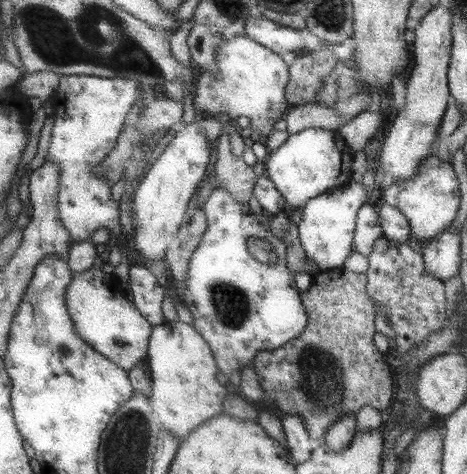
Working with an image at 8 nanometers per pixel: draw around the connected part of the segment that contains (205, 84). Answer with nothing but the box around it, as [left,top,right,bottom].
[194,34,292,140]

